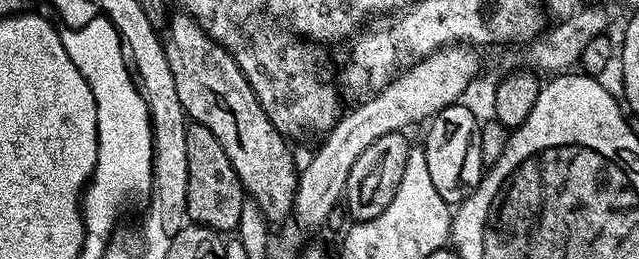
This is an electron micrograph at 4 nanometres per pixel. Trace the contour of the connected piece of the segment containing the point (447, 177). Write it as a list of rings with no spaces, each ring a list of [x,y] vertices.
[[[459,102],[450,104],[437,116],[429,121],[430,129],[426,132],[424,147],[428,158],[428,175],[432,177],[432,183],[436,186],[440,198],[451,206],[457,206],[468,198],[476,190],[476,186],[481,182],[484,175],[484,165],[482,162],[482,151],[480,150],[480,120],[474,117],[474,112],[470,108],[465,108],[465,103]]]

